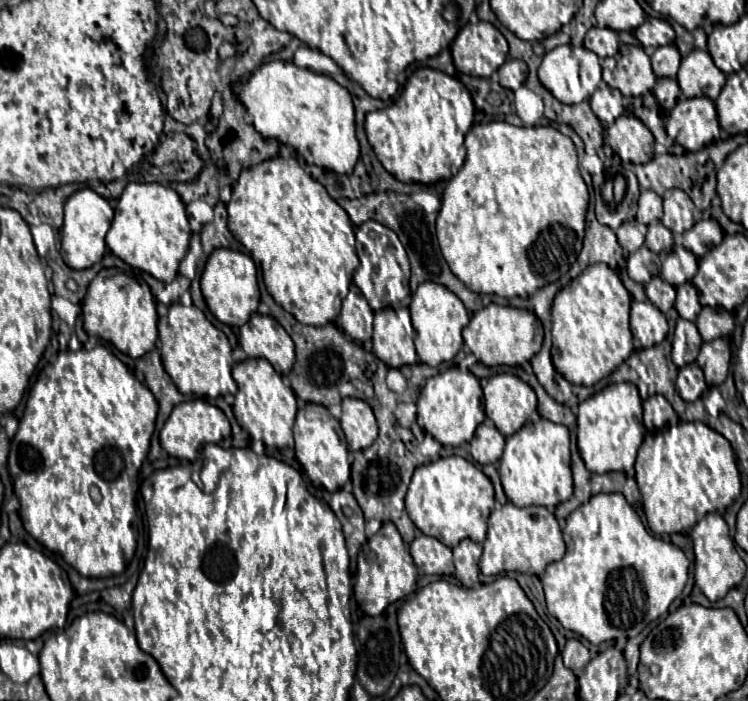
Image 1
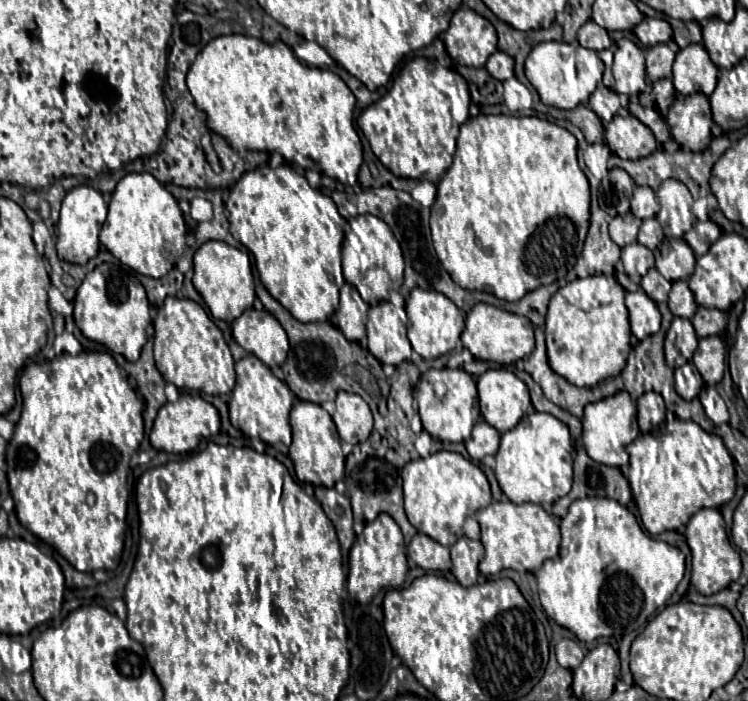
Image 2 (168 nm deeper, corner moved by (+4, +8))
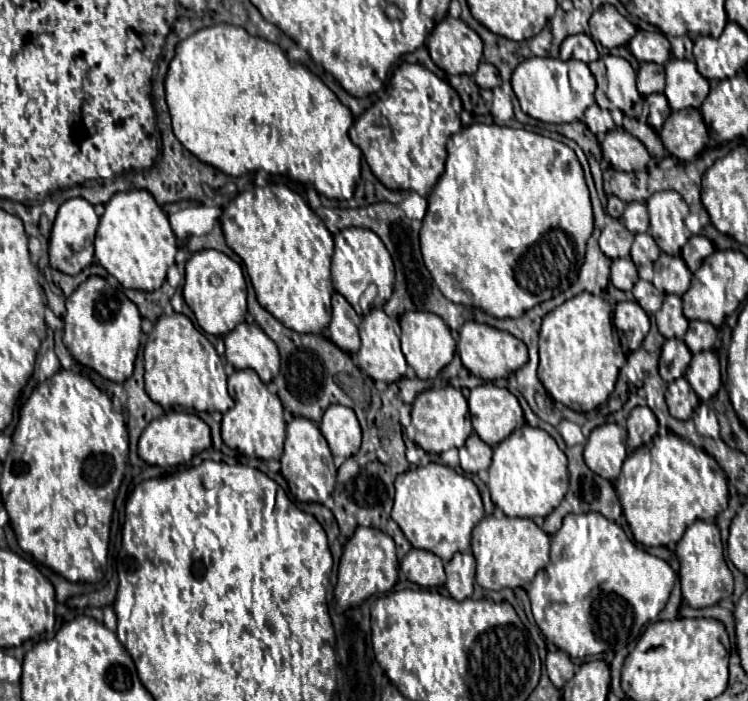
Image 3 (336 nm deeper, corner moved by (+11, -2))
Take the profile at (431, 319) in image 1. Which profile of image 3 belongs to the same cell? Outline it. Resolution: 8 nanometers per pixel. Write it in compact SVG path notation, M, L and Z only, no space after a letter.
M407 311L399 323L401 323L401 351L403 351L409 367L415 371L415 375L419 379L435 379L441 373L441 369L451 363L451 359L455 355L455 341L451 337L449 327L445 325L445 321L441 317L429 315L427 311Z

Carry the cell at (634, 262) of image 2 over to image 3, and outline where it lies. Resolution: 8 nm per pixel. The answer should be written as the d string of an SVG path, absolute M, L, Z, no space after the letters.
M615 259L611 265L611 283L621 291L631 291L637 283L637 267L631 259Z

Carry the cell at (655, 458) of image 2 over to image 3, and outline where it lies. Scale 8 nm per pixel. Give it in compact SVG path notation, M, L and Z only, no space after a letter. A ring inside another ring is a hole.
M659 433L659 451L657 435L653 447L633 451L622 465L615 491L635 541L645 547L677 543L691 523L713 521L729 504L728 480L717 461L675 433ZM707 511L711 513L707 515Z

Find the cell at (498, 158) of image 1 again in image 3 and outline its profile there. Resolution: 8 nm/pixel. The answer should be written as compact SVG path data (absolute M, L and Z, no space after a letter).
M474 123L462 127L459 133L455 133L451 137L451 141L447 145L447 153L449 155L445 161L445 173L441 175L441 179L437 181L437 185L433 187L433 191L429 195L429 207L427 207L427 213L423 219L423 227L421 227L423 261L425 261L425 267L429 269L435 285L439 287L439 291L453 303L485 309L485 311L489 311L489 315L493 315L497 319L507 319L507 317L517 319L527 309L567 291L573 285L573 281L577 281L577 275L579 275L579 269L581 269L583 257L585 257L585 243L587 243L589 235L593 233L593 211L591 211L589 189L585 185L583 169L581 169L581 163L579 163L575 151L561 141L537 135L533 131L499 127L495 124Z

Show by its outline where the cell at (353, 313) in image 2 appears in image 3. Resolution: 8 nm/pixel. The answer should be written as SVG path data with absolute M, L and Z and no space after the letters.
M334 292L331 300L332 319L329 324L330 339L345 353L357 353L361 340L359 326L362 318L353 307L345 301L345 297Z

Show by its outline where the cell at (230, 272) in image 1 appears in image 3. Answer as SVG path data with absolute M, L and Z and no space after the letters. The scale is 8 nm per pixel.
M209 249L197 251L185 265L185 303L195 313L197 325L209 335L225 335L247 315L247 283L239 263L229 259L225 253Z

